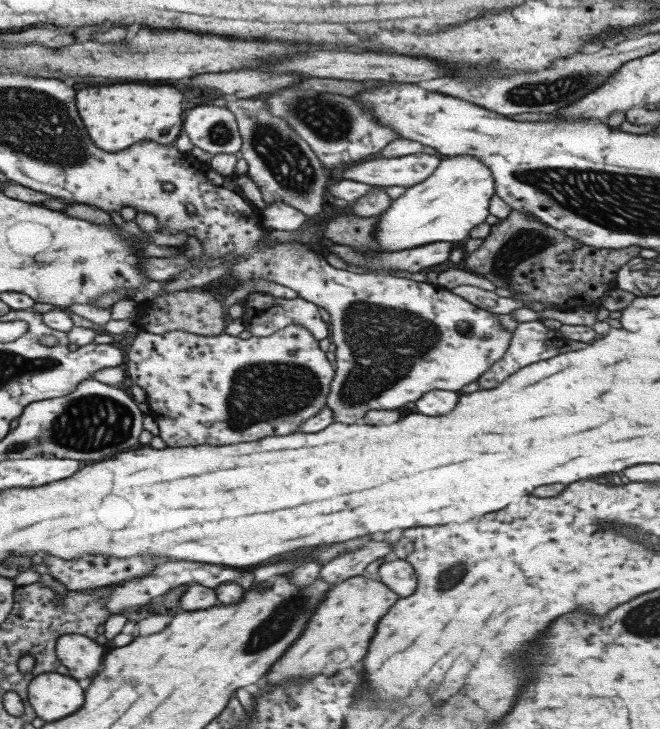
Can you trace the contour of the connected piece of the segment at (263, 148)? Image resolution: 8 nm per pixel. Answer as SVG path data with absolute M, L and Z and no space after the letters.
M261 98L237 99L228 102L225 108L234 113L243 140L238 155L248 163L246 175L256 184L264 201L268 205L284 202L304 212L308 220L316 218L328 197L327 187L332 177L310 145L288 126L288 122L272 116Z

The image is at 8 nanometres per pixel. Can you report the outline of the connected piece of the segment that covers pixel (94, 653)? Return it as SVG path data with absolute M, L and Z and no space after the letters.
M62 634L56 640L55 653L61 670L76 680L92 678L104 658L103 646L84 634Z

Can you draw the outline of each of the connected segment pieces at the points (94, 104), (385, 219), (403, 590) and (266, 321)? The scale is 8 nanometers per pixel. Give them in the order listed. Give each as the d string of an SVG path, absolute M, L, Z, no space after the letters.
M116 84L84 88L76 94L76 106L90 138L106 152L118 152L140 140L172 145L183 133L182 92L172 86Z
M466 154L442 157L439 166L426 180L409 186L379 214L380 219L372 233L372 238L378 242L374 252L400 252L433 242L464 243L470 231L486 221L494 195L494 176L482 160Z
M400 558L382 563L376 576L400 598L410 596L418 588L418 577L414 567Z
M250 292L248 296L240 301L244 308L244 315L241 317L246 330L256 337L268 337L275 334L278 330L284 329L294 322L296 325L306 328L314 338L324 340L330 336L330 326L322 320L320 312L314 303L297 297L294 300L276 299L264 292Z

